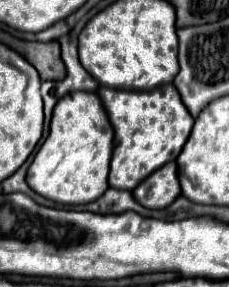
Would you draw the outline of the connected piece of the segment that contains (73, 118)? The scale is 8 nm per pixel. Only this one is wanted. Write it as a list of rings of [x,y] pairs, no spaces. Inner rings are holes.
[[[74,91],[64,95],[50,121],[50,135],[38,149],[30,169],[28,185],[56,203],[80,205],[98,199],[108,189],[108,163],[114,149],[114,131],[98,93]]]

